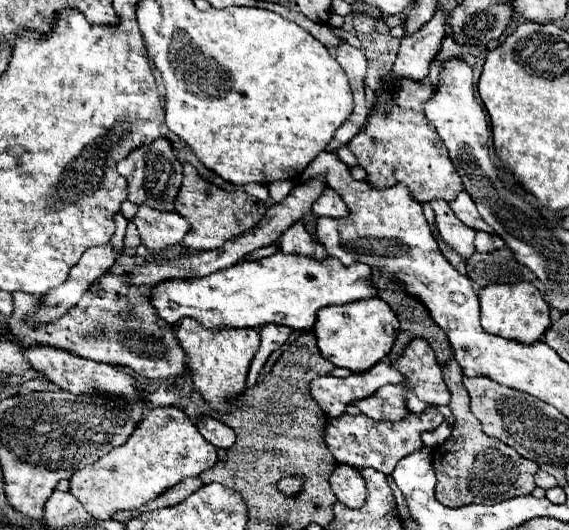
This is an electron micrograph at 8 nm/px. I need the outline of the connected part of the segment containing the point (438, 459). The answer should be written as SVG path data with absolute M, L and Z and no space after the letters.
M453 358L443 366L443 378L451 392L449 408L455 416L455 428L447 442L443 442L439 448L433 448L435 452L431 458L437 474L437 500L449 508L459 508L463 504L497 504L515 496L531 494L535 488L533 476L537 474L539 464L521 458L513 448L481 430L479 422L469 410L469 394L461 384L463 374Z

